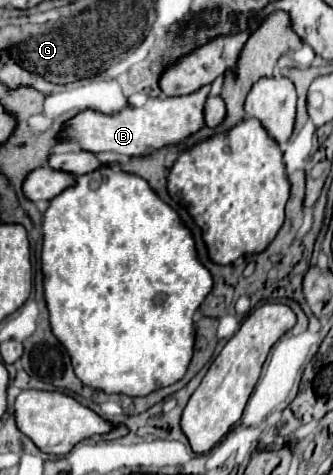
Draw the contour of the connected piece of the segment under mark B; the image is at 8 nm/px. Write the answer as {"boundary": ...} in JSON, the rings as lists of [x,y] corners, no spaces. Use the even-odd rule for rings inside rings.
{"boundary":[[[202,87],[192,95],[158,97],[148,99],[140,109],[128,107],[118,115],[104,115],[96,111],[82,111],[68,121],[68,127],[60,133],[66,141],[80,143],[82,149],[98,155],[100,161],[125,163],[148,155],[152,149],[178,145],[204,127],[204,101],[210,87]]]}

